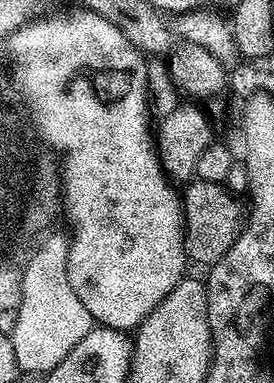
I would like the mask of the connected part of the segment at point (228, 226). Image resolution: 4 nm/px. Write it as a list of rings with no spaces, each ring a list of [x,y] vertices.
[[[193,178],[182,191],[184,253],[189,260],[211,265],[217,263],[234,245],[242,226],[242,207],[235,203],[227,187]]]

